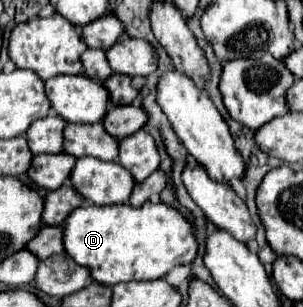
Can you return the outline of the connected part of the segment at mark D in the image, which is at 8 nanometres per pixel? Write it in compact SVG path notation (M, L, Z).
M146 201L142 207L132 205L92 205L86 203L68 217L64 225L64 247L66 253L78 261L80 265L88 267L92 277L104 285L116 285L122 281L152 281L168 275L170 269L178 265L190 265L198 253L198 241L194 235L192 223L172 205L166 203L152 203Z

